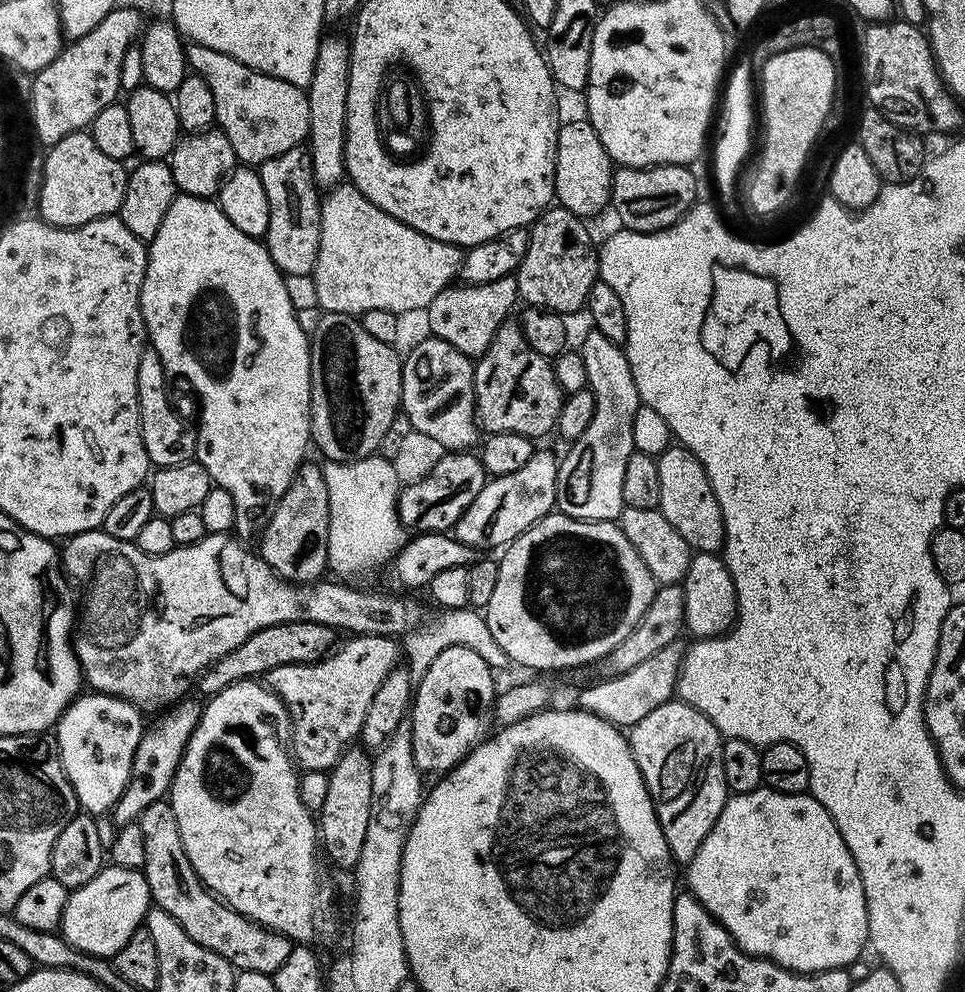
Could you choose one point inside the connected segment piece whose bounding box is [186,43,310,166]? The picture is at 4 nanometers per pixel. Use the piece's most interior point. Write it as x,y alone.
262,116

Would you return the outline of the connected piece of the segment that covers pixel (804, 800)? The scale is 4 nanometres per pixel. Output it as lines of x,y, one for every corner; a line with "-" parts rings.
763,786
752,792
738,792
729,795
728,801
722,806
722,814
718,814
718,822
706,834
702,846
698,846
698,854
686,865
688,872
687,891
692,893
698,902
708,913
719,922
732,936
732,941
748,956
759,956
762,960
773,960
778,966
788,968
791,972
825,972
835,968
847,969
860,955
864,948
869,947
868,938
868,907
866,906
866,894
862,886
862,878
834,818
819,804
810,794
799,792
798,794
782,794
773,788

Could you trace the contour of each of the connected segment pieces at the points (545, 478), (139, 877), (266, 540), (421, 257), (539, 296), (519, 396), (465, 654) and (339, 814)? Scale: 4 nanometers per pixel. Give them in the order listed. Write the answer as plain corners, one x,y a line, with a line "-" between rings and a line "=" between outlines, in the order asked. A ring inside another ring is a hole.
536,450
530,462
514,470
514,474
491,477
474,502
458,518
454,529
456,539
477,550
500,550
511,544
527,528
534,526
556,508
556,479
559,473
558,456
552,452
=
105,866
90,882
69,891
58,932
66,943
86,954
114,958
134,933
141,931
151,907
152,891
143,871
=
305,462
297,470
286,494
282,494
273,508
267,526
259,535
258,554
279,578
289,583
309,584
320,580
328,568
329,518
323,467
319,463
=
342,182
321,199
319,252
311,275
316,286
318,308
324,312
355,316
374,309
390,310
397,316
425,311
437,294
459,275
463,253
463,249
455,244
430,239
428,235
398,222
392,215
374,206
354,184
=
549,206
530,226
526,258
514,274
519,299
534,308
559,314
576,312
588,303
590,290
600,274
598,248
583,219
570,210
=
505,319
483,356
475,361
476,419
485,433
509,432
539,438
556,427
562,391
552,377
550,360
531,348
521,325
=
461,644
447,647
431,662
422,680
415,685
410,709
415,764
423,773
446,774
452,771
473,749
487,740
494,722
495,699
498,695
494,676
493,669
480,654
=
354,746
347,750
329,771
330,785
323,806
318,814
318,830
325,855
340,868
355,869
362,854
362,848
366,840
366,831
370,819
370,806
372,806
372,761
371,755
361,747

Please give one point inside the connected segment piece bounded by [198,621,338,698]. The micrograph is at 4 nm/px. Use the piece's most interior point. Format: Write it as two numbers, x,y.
298,642

